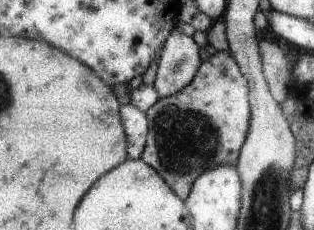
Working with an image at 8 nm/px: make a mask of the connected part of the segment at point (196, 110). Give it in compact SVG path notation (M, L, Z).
M228 49L201 61L192 81L148 108L149 135L139 159L153 167L182 201L193 181L210 168L236 166L249 131L249 86Z

